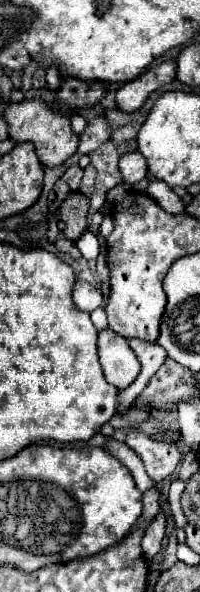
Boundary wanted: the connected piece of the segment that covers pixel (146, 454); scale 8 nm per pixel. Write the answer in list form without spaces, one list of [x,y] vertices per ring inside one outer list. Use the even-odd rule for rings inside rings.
[[[132,428],[126,436],[126,444],[142,458],[146,472],[154,482],[162,482],[164,478],[172,476],[182,460],[180,448],[176,442],[156,440],[138,428]]]

